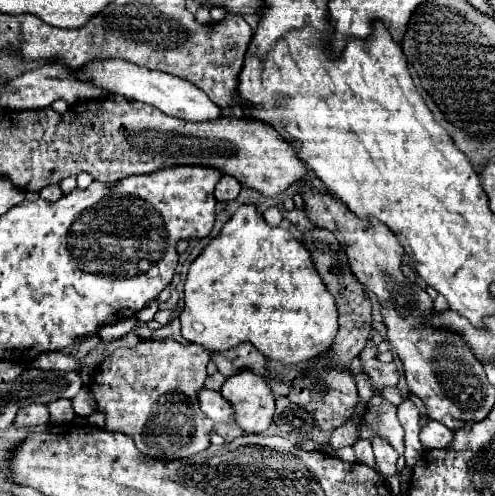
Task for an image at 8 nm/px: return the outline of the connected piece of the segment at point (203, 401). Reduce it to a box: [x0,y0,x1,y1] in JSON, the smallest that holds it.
[200,388,236,424]

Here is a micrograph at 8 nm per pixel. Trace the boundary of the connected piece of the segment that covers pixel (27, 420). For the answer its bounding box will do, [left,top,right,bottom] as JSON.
[16,404,46,426]

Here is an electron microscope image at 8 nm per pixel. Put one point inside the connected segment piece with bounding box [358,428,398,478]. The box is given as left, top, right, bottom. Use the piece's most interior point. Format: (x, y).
(386, 457)

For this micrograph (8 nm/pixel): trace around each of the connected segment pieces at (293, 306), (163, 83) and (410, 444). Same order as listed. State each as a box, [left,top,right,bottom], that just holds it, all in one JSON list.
[[180,204,338,364],[78,60,222,122],[398,400,424,468]]

